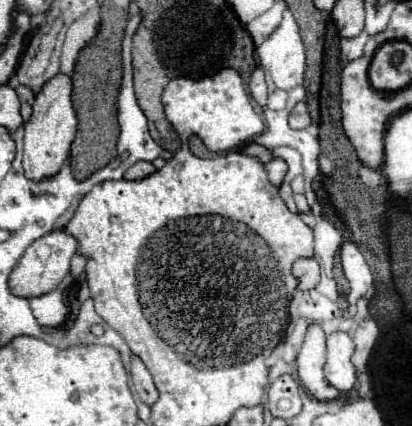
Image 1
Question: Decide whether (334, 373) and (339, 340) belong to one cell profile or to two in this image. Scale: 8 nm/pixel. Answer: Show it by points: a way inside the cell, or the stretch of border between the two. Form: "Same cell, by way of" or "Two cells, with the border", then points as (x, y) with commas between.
Same cell, by way of (335, 356)

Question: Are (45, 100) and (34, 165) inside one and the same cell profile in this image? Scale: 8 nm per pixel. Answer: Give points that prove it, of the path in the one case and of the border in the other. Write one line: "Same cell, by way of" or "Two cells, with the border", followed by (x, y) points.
Same cell, by way of (34, 133)

